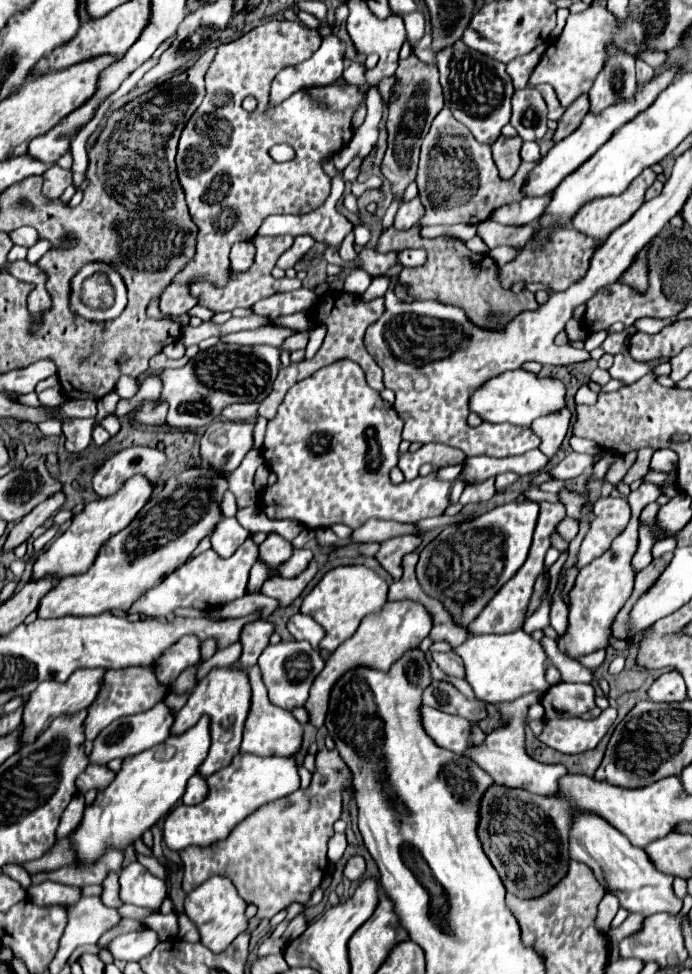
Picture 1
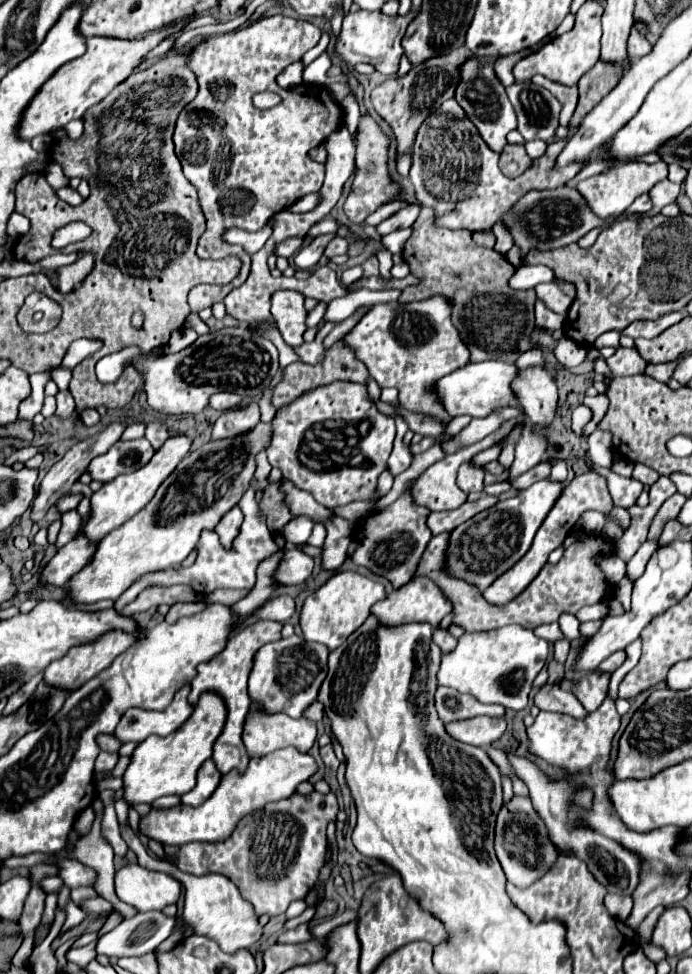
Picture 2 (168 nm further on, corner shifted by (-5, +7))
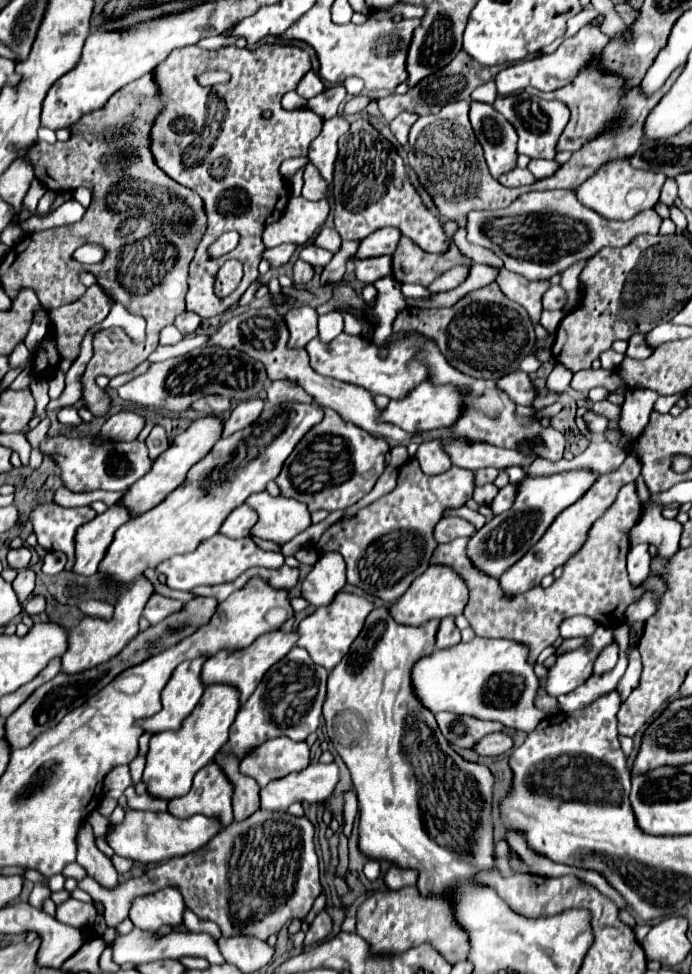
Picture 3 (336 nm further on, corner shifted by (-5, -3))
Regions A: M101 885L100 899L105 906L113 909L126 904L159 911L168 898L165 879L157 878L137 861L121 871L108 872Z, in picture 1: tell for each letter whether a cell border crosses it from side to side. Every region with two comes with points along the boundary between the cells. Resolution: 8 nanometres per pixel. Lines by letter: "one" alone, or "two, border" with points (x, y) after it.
A: two, border (119, 871), (118, 898), (123, 903)

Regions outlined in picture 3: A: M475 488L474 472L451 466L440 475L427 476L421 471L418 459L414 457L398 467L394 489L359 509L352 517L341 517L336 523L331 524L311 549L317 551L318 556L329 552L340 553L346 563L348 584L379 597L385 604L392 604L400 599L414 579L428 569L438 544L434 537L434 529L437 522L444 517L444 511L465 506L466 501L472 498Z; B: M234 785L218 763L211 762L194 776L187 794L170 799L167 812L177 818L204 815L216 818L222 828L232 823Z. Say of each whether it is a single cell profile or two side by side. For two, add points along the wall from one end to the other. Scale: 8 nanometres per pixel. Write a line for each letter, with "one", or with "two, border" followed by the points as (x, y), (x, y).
A: one
B: one

